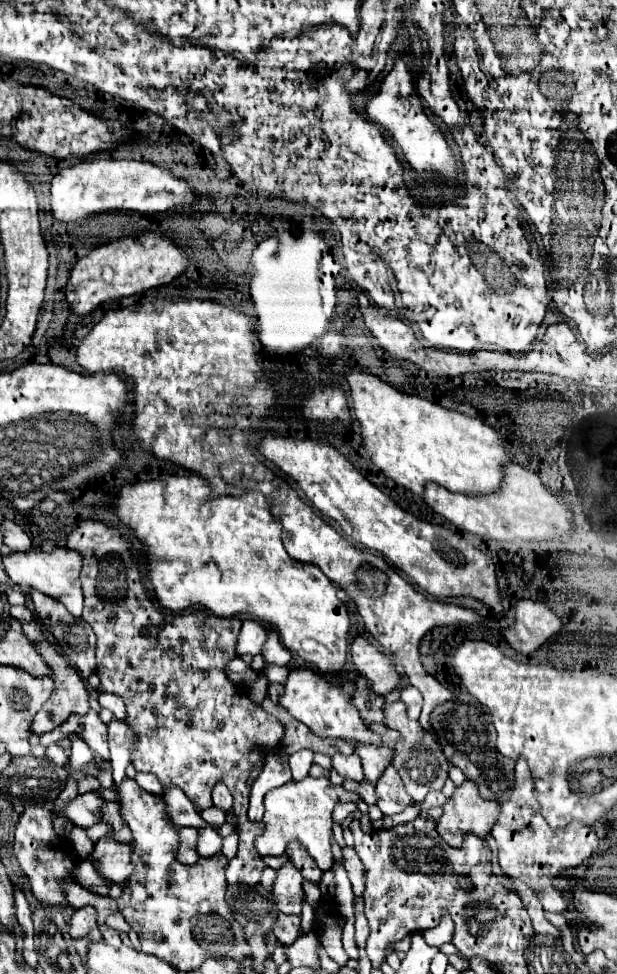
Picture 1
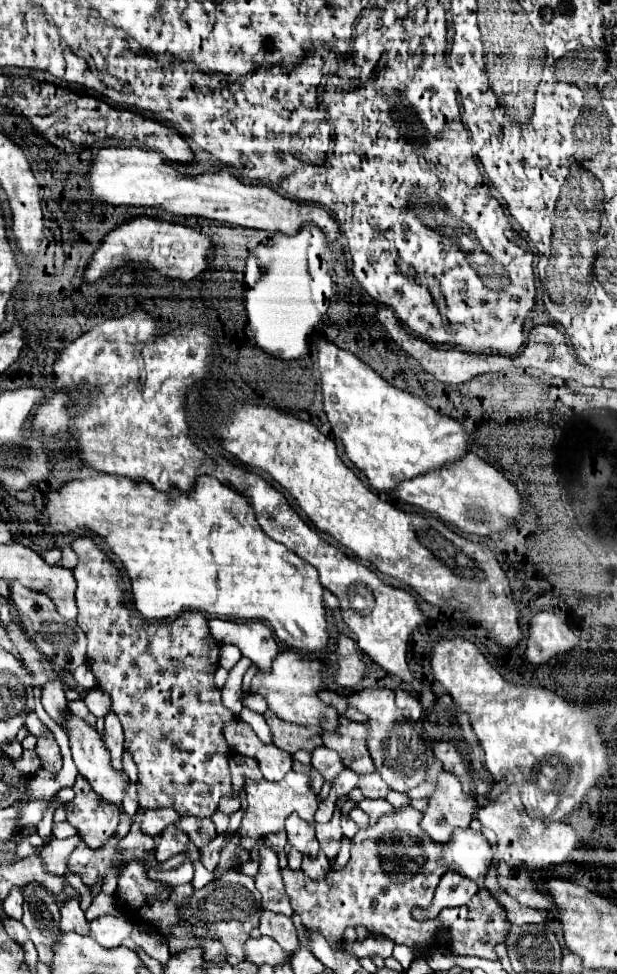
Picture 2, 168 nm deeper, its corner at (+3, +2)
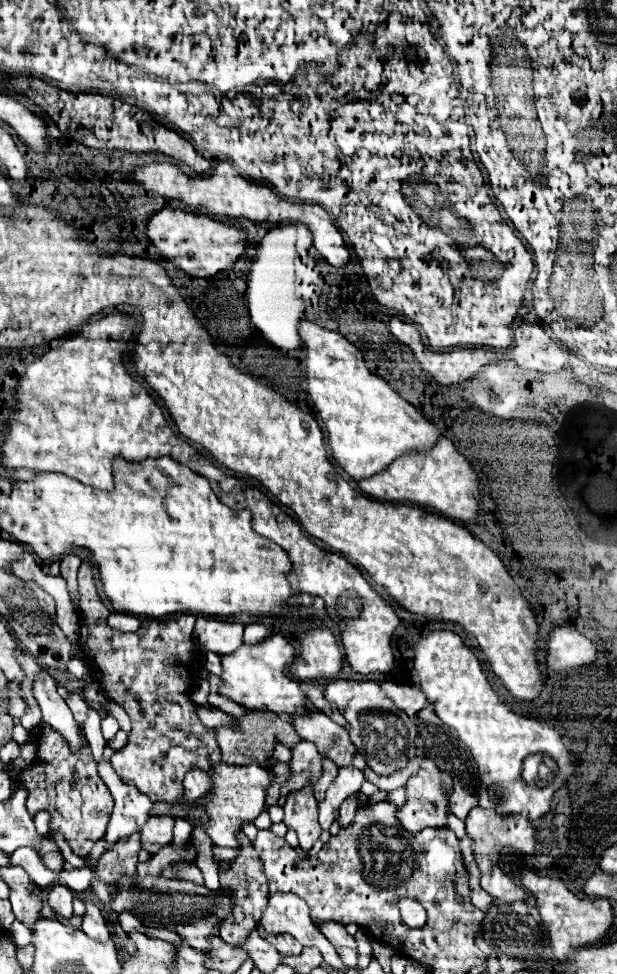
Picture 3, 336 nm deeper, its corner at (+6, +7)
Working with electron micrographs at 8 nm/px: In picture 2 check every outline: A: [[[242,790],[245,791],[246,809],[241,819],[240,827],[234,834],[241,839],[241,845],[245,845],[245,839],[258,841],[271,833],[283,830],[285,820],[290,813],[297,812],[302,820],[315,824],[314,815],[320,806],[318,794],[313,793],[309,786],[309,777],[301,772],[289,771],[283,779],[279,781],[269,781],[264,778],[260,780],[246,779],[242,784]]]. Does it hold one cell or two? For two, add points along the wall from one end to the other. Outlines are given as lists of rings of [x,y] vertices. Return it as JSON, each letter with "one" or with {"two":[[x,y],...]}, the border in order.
{"A":"one"}

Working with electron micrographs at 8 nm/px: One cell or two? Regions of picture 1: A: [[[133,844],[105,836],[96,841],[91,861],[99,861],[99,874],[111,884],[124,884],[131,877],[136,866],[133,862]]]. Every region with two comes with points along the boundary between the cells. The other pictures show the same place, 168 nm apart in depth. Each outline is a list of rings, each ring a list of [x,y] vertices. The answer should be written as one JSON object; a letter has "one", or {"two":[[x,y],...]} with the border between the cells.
{"A":"one"}

